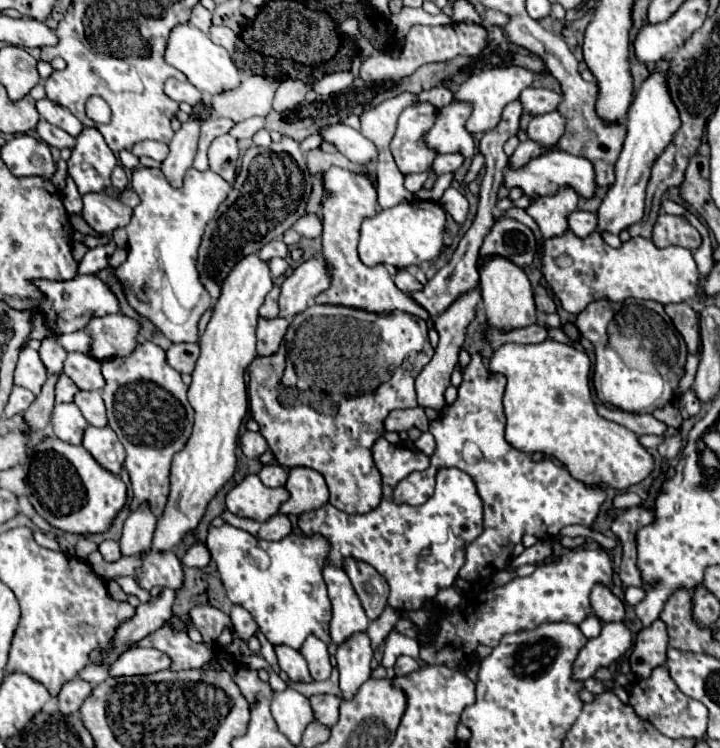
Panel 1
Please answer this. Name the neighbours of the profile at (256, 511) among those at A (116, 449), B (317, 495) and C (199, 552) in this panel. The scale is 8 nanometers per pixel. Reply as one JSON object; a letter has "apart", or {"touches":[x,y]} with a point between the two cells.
{"A":"apart","B":{"touches":[286,499]},"C":"apart"}

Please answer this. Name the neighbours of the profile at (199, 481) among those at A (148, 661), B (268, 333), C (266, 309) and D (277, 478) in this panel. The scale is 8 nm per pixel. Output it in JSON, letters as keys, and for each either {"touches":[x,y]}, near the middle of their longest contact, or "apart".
{"A":"apart","B":{"touches":[255,337]},"C":{"touches":[264,301]},"D":"apart"}

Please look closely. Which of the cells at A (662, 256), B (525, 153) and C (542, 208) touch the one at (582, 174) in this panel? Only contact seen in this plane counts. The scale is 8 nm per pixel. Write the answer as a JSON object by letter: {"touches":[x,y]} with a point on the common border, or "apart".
{"A":"apart","B":{"touches":[524,165]},"C":{"touches":[559,190]}}

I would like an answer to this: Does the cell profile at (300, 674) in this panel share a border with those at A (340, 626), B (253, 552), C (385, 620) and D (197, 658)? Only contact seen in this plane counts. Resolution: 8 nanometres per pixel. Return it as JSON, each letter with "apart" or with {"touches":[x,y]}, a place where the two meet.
{"A":"apart","B":{"touches":[288,646]},"C":"apart","D":"apart"}

